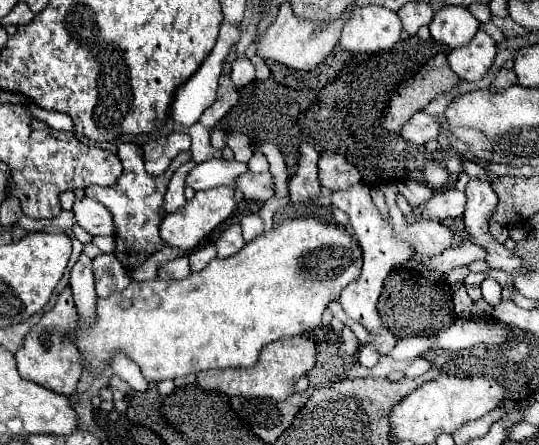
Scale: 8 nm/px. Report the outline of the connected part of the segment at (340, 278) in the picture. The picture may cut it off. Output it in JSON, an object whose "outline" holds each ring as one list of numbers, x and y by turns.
{"outline":[[302,217,302,219,286,219,280,225,276,225,274,229,262,233,260,237,256,237,254,241,246,243,236,255,226,257,226,259,212,259,202,271,198,273,190,273,188,277,180,279,180,281,162,281,162,279,154,279,154,281,132,281,124,291,110,295,108,299,98,299,98,319,96,325,90,327,88,331,84,331,82,327,76,327,74,333,74,341,82,353,82,361,84,367,94,371,96,375,102,373,102,367,110,363,112,355,116,351,126,351,128,357,132,361,136,361,144,373,144,377,148,381,164,381,164,379,176,379,176,377,186,377,190,373,200,373,204,369,212,369,212,367,252,367,258,359,258,353,264,345,282,339,282,337,294,337,294,335,302,335,306,331,316,329,322,323,322,313,326,311,330,301,338,301,340,291,356,281,360,277,360,269,362,269,362,249,358,245,358,241,354,241,354,237,346,231,346,227,338,227,338,225,326,225,318,219,312,217]]}

